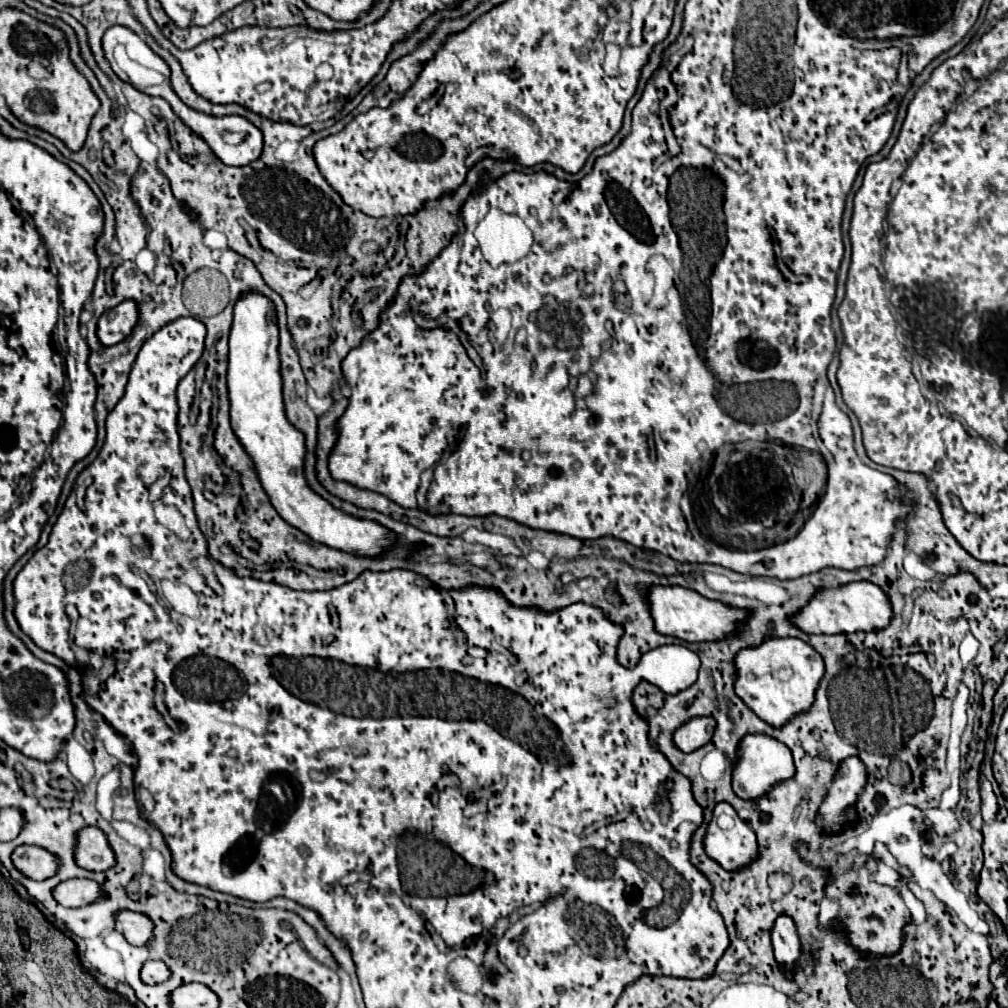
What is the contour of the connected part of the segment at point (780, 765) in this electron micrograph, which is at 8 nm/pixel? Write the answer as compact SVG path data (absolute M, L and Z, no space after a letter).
M746 735L740 743L740 761L732 773L732 787L740 799L756 799L768 793L772 785L792 779L794 773L796 769L794 769L792 753L784 743L766 735Z

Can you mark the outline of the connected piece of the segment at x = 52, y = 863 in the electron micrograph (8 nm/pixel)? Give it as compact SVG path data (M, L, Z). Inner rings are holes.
M32 845L16 847L12 853L12 863L22 875L34 881L44 881L52 877L58 867L58 859L52 853L48 853L42 847L32 847Z

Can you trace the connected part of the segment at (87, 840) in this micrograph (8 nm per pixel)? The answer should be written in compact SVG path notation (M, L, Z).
M84 827L76 833L76 865L88 871L106 871L114 863L114 853L100 829Z

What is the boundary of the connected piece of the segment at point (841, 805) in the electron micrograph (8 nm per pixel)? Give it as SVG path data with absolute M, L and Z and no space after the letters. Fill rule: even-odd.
M858 757L844 759L834 781L828 787L828 797L820 805L818 819L824 825L826 833L838 833L844 821L856 817L854 803L864 785L866 785L864 763Z

